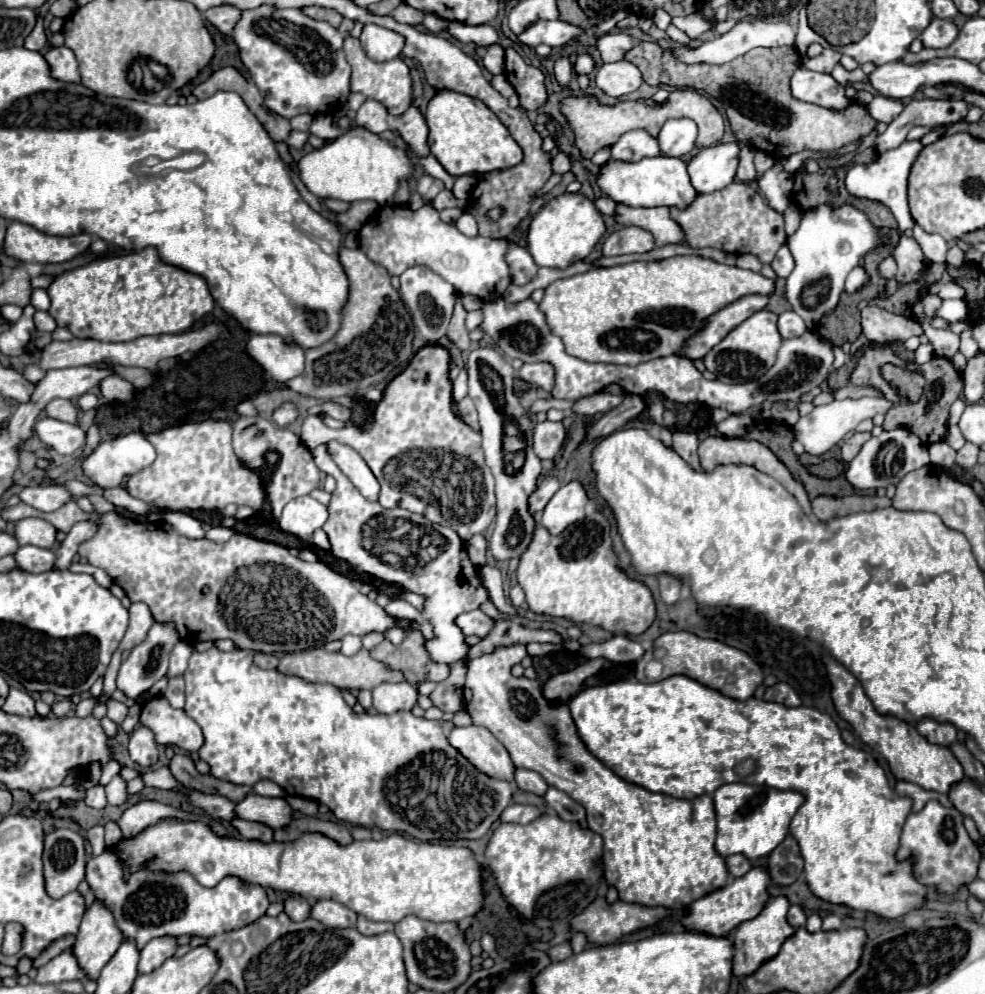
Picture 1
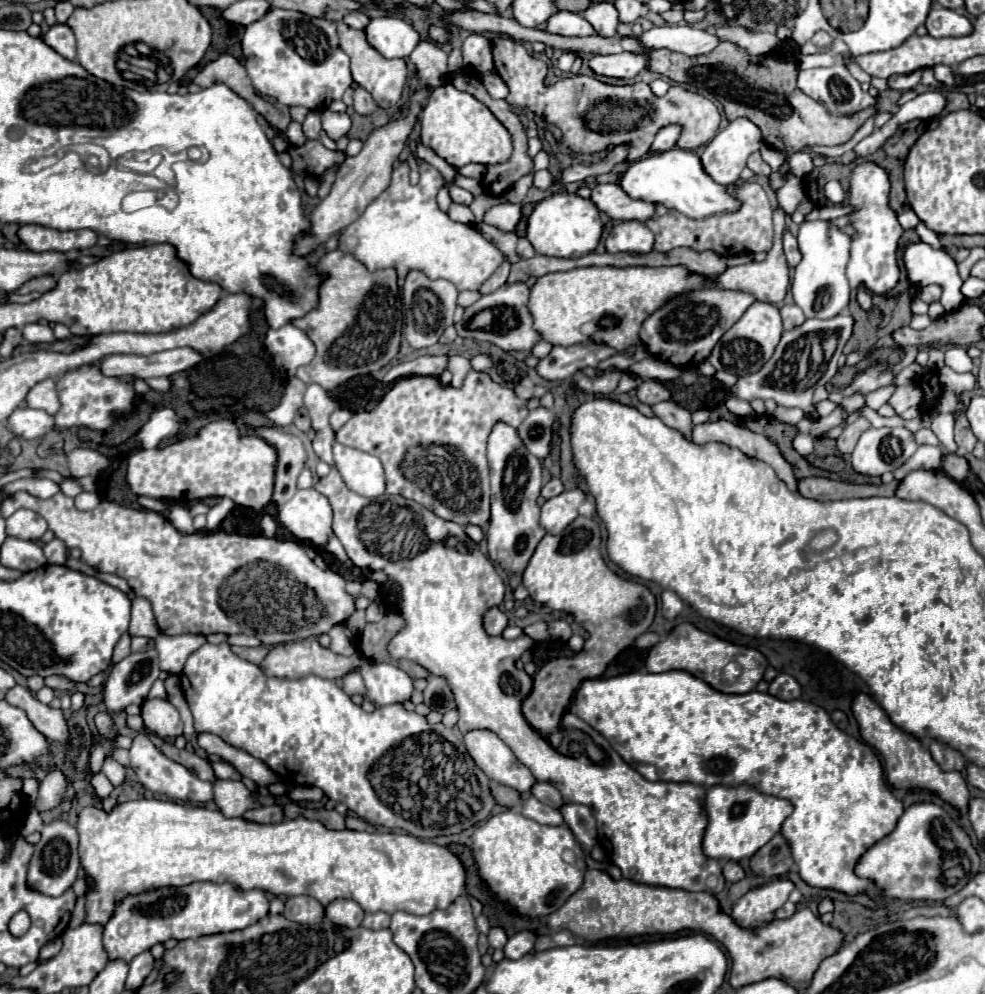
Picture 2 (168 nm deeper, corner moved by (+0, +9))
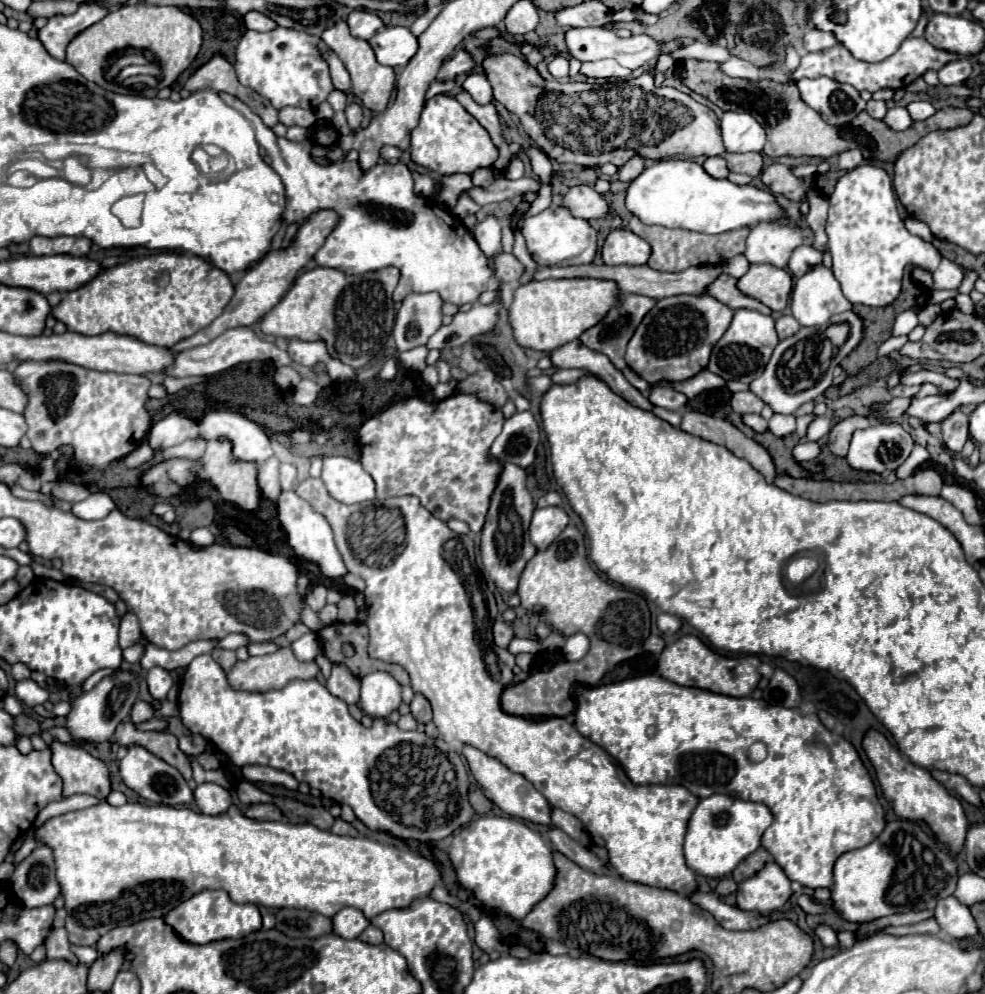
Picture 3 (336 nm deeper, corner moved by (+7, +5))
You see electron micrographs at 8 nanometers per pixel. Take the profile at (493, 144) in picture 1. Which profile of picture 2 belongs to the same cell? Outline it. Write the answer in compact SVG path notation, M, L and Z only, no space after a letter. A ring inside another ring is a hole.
M442 84L432 90L428 104L420 116L420 142L434 150L440 158L444 158L454 168L462 168L466 164L496 164L506 162L512 152L512 140L506 128L498 124L494 114L478 102L468 92L456 90L452 84Z

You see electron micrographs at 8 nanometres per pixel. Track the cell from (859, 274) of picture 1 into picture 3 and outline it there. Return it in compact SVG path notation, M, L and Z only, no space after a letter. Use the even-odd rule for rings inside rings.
M873 164L857 166L839 178L835 192L829 196L829 218L827 218L825 232L829 238L829 250L833 254L833 274L839 280L841 290L851 304L887 306L901 292L901 278L907 264L923 266L933 272L943 260L943 256L931 242L907 232L903 220L897 214L891 178L883 168Z

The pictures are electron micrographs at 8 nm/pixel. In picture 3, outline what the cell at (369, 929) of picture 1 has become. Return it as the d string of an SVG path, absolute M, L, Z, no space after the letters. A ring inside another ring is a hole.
M369 924L369 926L359 934L359 940L369 942L369 944L381 944L381 942L383 942L383 932L381 932L377 926Z

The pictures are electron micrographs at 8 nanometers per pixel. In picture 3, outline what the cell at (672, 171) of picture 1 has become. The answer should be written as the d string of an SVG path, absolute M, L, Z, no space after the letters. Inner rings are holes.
M677 158L655 160L647 164L647 168L627 188L627 208L645 224L659 224L665 228L685 228L685 230L695 230L703 234L721 234L721 232L743 228L743 226L753 228L759 222L767 222L767 220L781 220L783 224L789 224L783 218L783 212L777 206L773 194L759 190L751 184L737 186L737 184L731 184L729 180L711 178L703 170L703 166L697 164L695 160L677 160Z

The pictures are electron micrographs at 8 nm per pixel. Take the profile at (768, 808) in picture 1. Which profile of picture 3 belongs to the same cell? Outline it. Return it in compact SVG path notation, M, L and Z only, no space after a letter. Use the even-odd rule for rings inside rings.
M713 794L701 798L691 814L687 836L685 836L685 860L695 874L707 878L729 876L739 862L761 846L763 832L771 826L771 810L765 804L731 798L727 794Z

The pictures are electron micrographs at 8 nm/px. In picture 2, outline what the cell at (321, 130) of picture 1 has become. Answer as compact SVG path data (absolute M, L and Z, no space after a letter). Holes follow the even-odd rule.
M310 112L306 116L306 120L302 122L302 130L304 130L306 138L318 138L318 134L320 134L320 114Z

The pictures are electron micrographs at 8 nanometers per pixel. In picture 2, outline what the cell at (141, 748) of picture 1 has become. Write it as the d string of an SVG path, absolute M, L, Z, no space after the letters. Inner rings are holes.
M140 732L134 742L132 742L132 748L130 748L130 768L136 772L140 784L152 792L158 792L158 794L166 794L174 800L184 800L184 802L208 802L214 798L214 792L212 792L212 782L204 782L204 780L198 780L190 770L186 770L182 764L166 758L154 744L152 740Z

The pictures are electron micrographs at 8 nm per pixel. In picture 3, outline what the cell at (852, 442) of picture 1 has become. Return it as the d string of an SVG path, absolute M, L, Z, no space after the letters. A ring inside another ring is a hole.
M851 416L851 418L839 420L829 432L829 450L835 456L845 456L853 432L859 428L869 428L869 426L871 426L871 420L863 416Z

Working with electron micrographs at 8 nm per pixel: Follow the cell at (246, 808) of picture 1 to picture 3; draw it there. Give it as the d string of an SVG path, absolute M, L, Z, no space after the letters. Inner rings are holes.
M199 784L195 788L195 802L203 814L217 816L227 812L227 808L233 804L229 790L225 790L219 784Z

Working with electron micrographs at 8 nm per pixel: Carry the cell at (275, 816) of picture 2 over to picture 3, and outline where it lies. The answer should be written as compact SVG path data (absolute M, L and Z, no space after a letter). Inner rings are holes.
M253 804L245 810L247 818L253 820L281 820L283 814L275 804Z

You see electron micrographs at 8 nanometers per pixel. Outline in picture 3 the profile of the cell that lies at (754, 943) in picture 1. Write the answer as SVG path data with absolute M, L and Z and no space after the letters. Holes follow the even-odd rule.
M767 862L761 872L745 880L737 890L741 910L779 910L791 898L791 880L775 862Z

